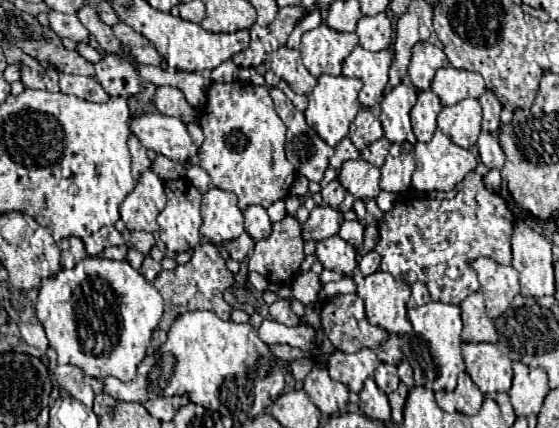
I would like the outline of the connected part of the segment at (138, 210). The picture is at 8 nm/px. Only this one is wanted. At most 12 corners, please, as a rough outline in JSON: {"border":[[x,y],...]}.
{"border":[[145,171],[121,203],[129,231],[157,231],[163,181]]}

